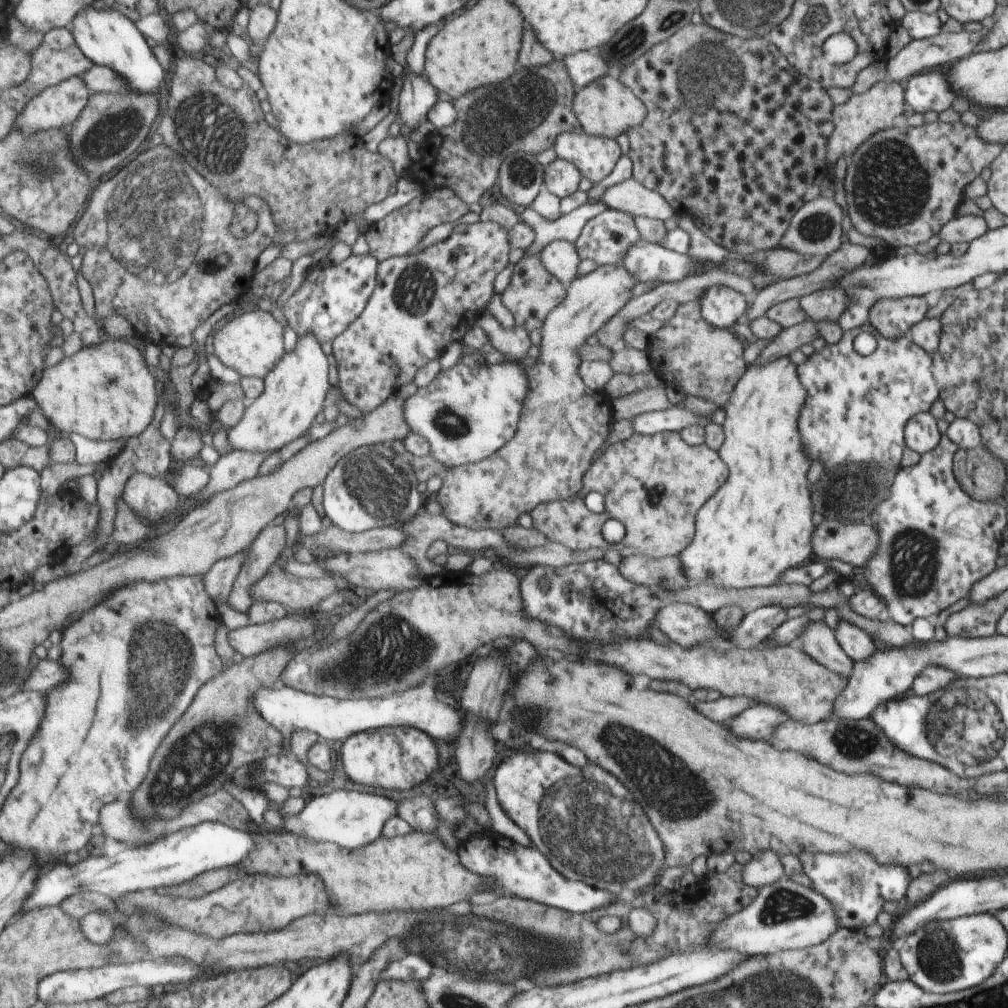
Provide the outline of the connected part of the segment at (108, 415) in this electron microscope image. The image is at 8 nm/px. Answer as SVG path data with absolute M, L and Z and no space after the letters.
M105 336L97 345L85 346L78 354L66 356L59 363L46 370L42 382L33 390L40 410L44 412L56 433L72 435L80 433L95 441L107 441L137 437L146 432L154 422L159 407L160 390L152 368L146 362L146 355L128 339L115 339Z

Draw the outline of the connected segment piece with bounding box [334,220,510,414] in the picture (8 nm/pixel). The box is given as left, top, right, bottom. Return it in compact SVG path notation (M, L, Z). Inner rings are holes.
M494 221L462 222L448 238L423 252L383 259L377 269L374 298L370 297L370 306L365 306L366 314L334 341L334 354L339 363L338 386L360 412L380 408L402 384L412 383L416 372L430 360L436 360L450 342L463 340L468 324L474 322L474 316L487 308L488 300L493 298L494 278L508 266L510 246L506 229ZM392 366L398 366L398 374Z

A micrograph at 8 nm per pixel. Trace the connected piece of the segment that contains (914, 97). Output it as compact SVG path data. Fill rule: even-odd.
M938 70L914 75L905 86L905 104L912 112L942 112L950 108L957 94L947 76Z

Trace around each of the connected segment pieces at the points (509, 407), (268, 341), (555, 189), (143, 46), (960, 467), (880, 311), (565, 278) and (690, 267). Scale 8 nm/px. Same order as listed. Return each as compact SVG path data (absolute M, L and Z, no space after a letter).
M488 310L482 314L481 320L477 323L485 330L492 346L502 356L508 357L507 361L503 364L483 364L474 367L468 367L462 362L456 363L450 368L442 369L428 386L418 388L404 403L404 418L410 431L429 439L432 445L430 454L448 468L468 463L479 463L512 440L514 433L517 432L517 425L520 424L524 402L526 397L529 397L529 378L526 369L519 363L522 358L529 356L533 349L528 330L520 326L504 328Z
M256 309L236 317L216 334L215 354L225 366L235 369L242 377L266 378L285 356L285 324L270 311Z
M556 159L543 167L544 184L559 199L569 197L578 190L582 178L580 171L571 162Z
M92 6L82 10L75 18L73 33L75 34L79 47L97 65L111 66L127 78L127 81L131 84L127 89L128 91L132 91L133 93L158 93L168 72L162 68L162 64L158 62L154 50L150 48L150 44L148 44L148 40L146 40L146 35L140 30L137 23L137 21L130 18L123 10L118 10L117 8L100 10L99 8Z
M983 442L976 448L958 450L954 458L954 474L962 486L966 486L966 493L978 501L994 501L1001 496L1006 484L1006 463L988 451Z
M924 297L883 298L869 310L869 323L886 338L910 335L910 330L929 312Z
M565 240L552 241L540 252L544 268L562 284L570 285L578 274L581 262L575 243Z
M644 239L628 250L623 267L633 274L638 282L656 278L664 281L682 281L690 275L700 274L697 270L701 270L687 254L668 250L663 245Z

